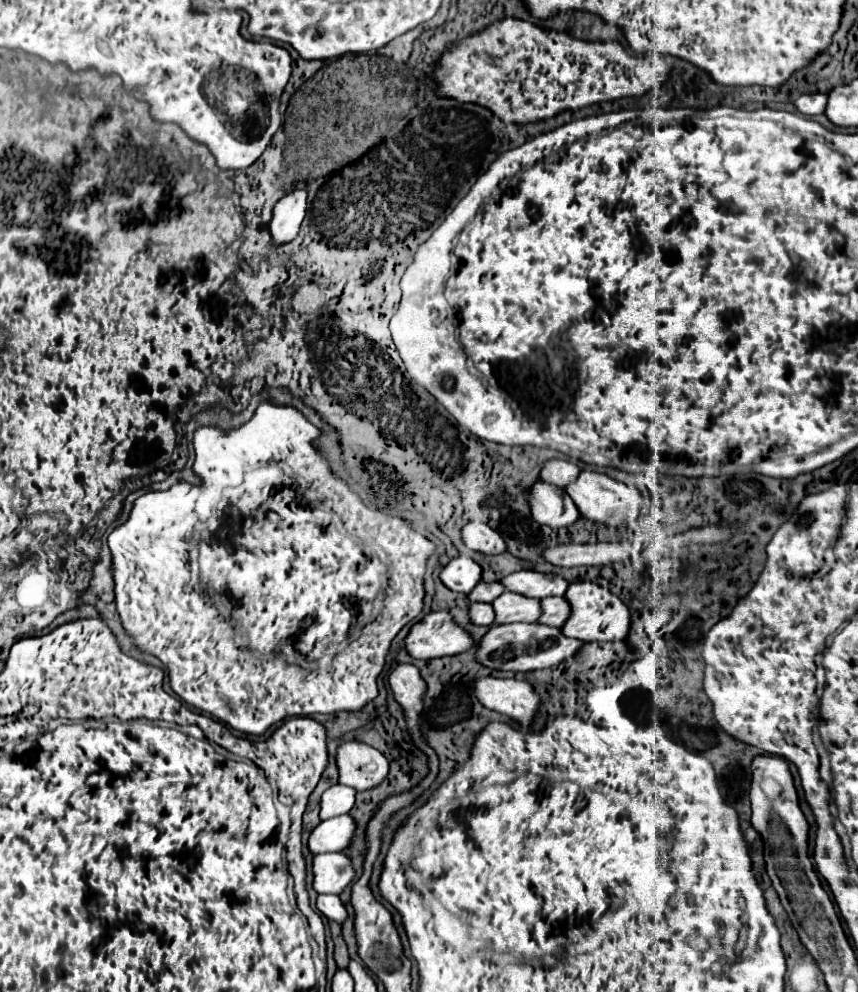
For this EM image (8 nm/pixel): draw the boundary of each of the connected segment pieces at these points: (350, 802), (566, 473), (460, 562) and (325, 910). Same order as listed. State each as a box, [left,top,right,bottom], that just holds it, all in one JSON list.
[[320,783,356,819],[542,459,580,487],[440,555,482,593],[316,895,348,923]]

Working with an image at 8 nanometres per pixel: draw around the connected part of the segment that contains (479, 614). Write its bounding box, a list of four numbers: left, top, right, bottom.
[470,603,494,625]

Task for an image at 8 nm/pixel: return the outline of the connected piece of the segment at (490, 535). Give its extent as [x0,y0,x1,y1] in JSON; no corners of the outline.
[462,523,506,555]

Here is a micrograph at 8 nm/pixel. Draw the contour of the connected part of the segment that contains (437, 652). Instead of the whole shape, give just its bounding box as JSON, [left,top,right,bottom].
[406,611,478,659]

